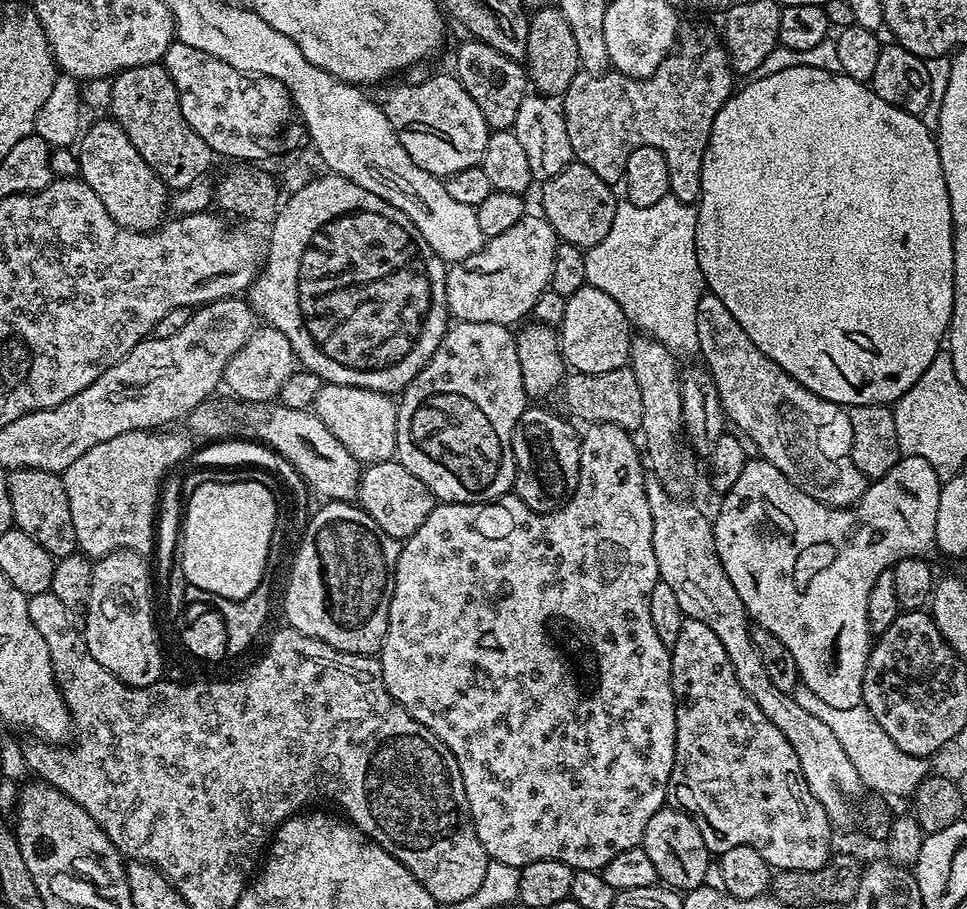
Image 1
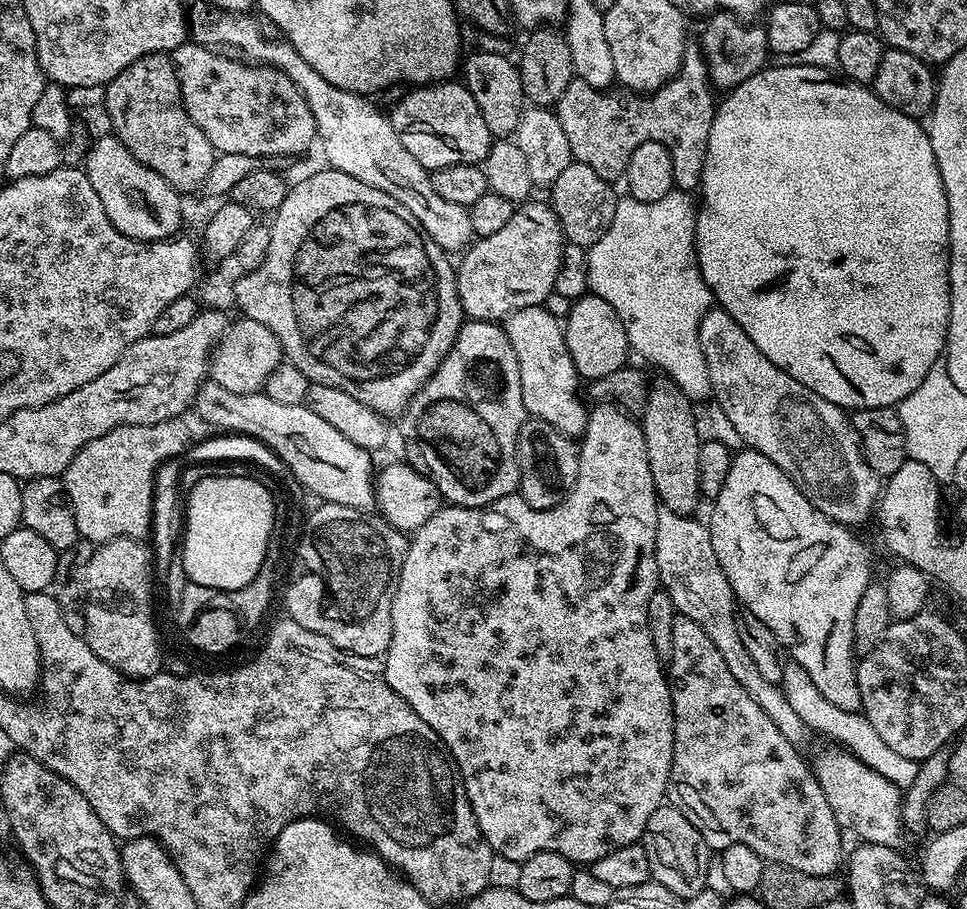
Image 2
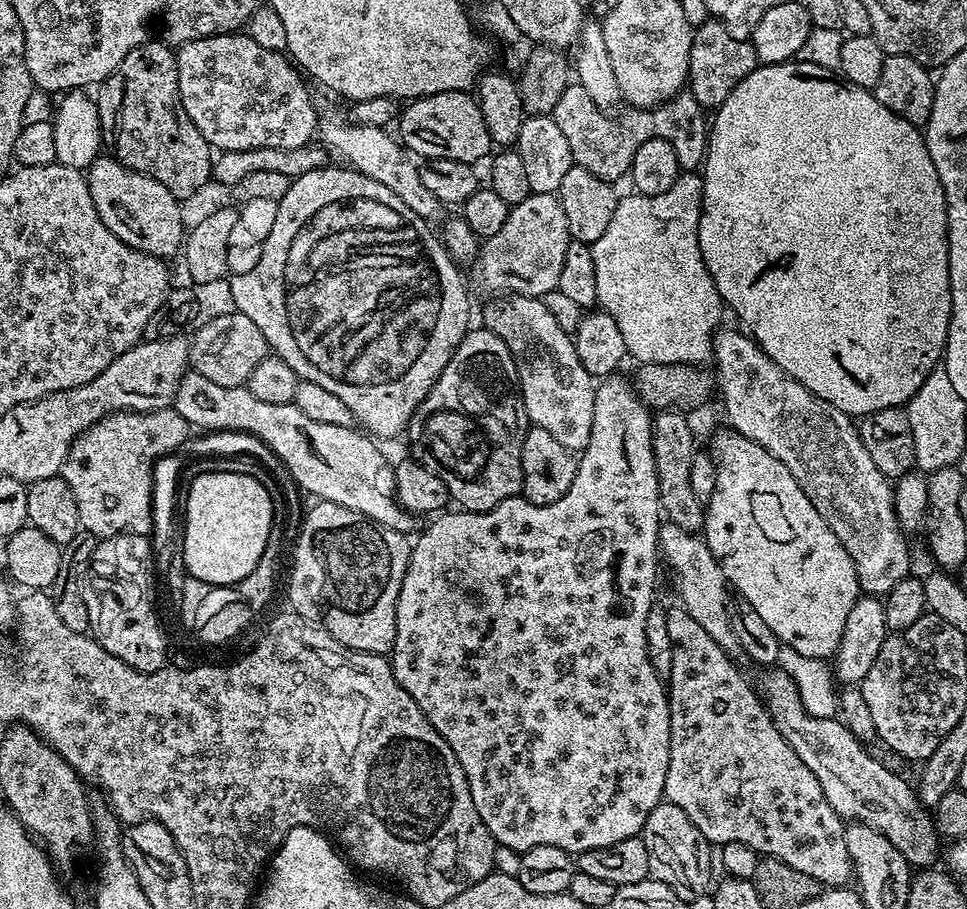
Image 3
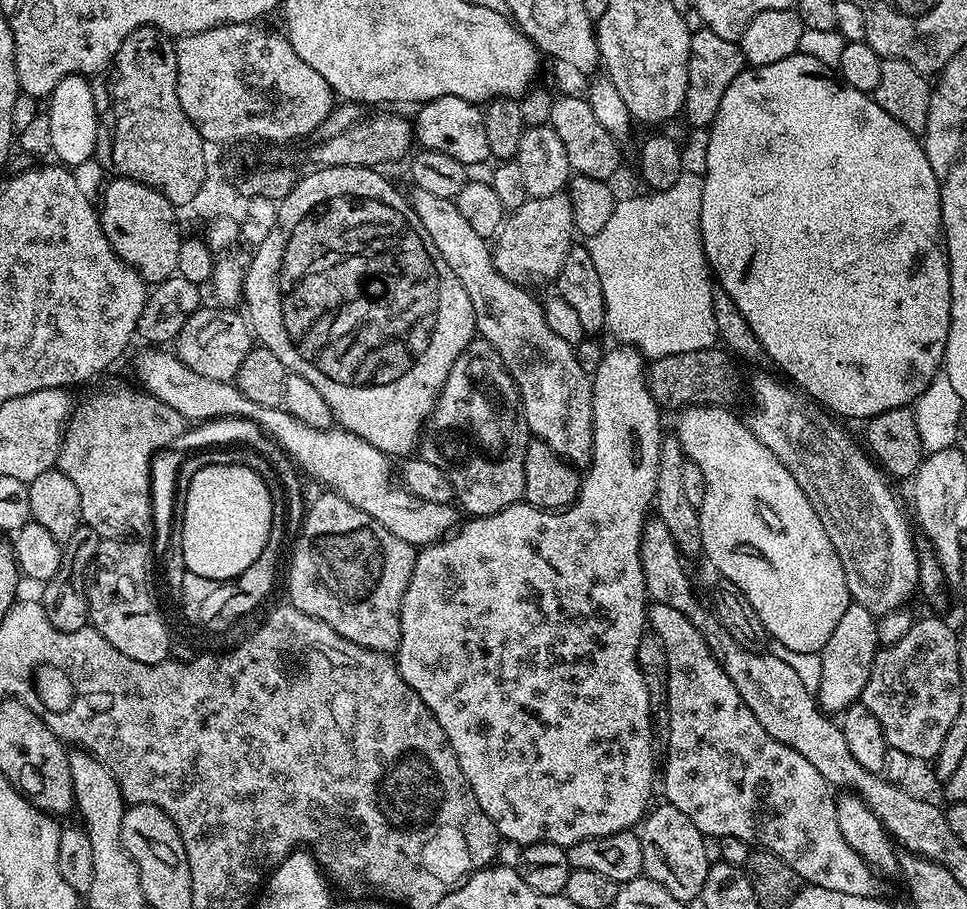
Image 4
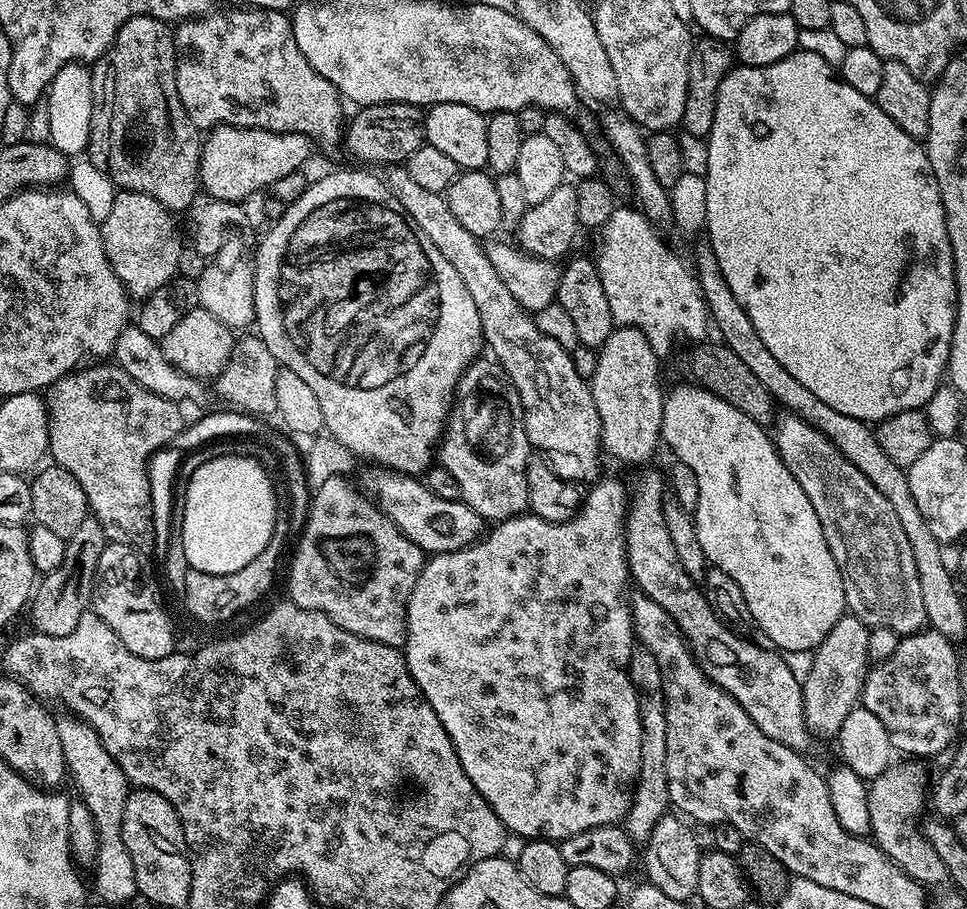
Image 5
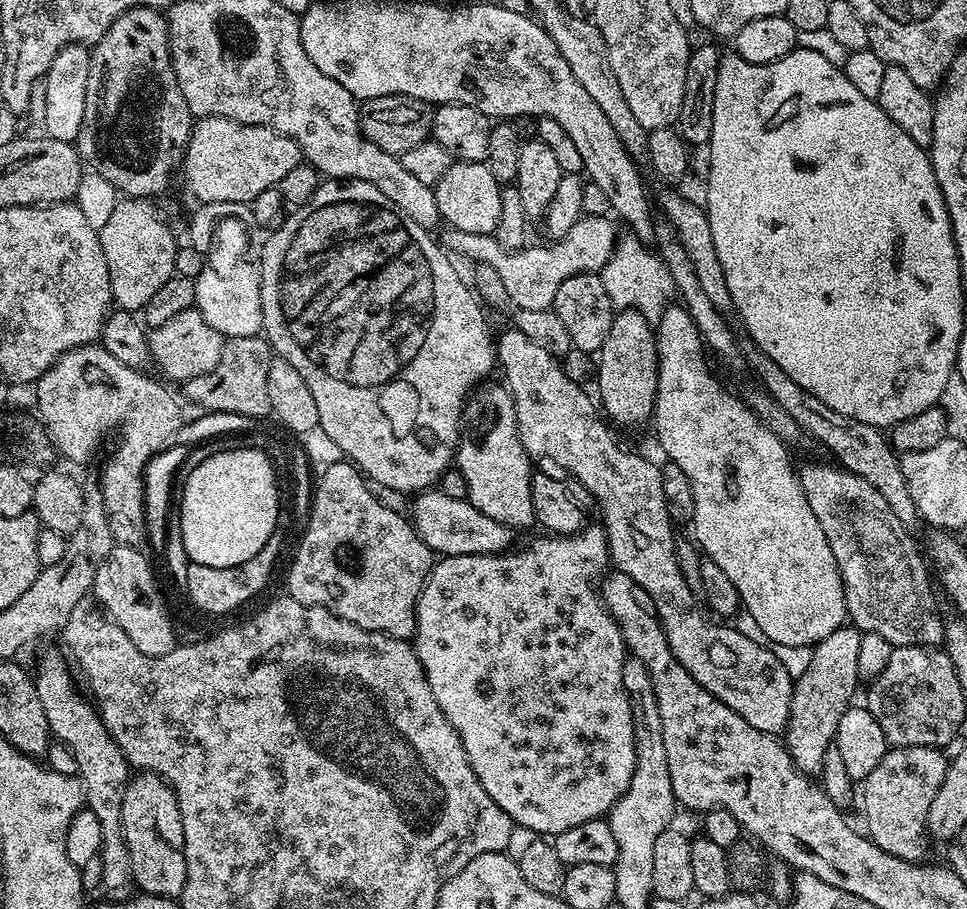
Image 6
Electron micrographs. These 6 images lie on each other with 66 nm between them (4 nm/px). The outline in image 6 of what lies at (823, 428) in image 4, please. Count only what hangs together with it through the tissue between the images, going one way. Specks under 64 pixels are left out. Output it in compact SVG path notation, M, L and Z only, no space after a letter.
M827 463L808 464L804 469L799 469L798 475L802 490L806 494L806 502L810 502L810 510L814 510L814 518L818 518L822 534L826 534L826 542L830 542L830 550L834 550L834 558L838 562L838 570L844 583L847 619L861 633L882 634L886 642L898 648L911 644L931 645L934 580L921 545L920 548L916 545L913 533L902 522L898 522L898 517L894 515L894 510L890 510L886 498L882 498L882 494L878 494L878 490L874 490L870 482L858 478L853 472L835 463Z

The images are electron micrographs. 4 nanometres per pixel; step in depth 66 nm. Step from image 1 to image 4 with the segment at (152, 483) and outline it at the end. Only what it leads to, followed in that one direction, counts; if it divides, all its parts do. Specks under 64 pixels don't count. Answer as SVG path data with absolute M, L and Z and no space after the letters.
M104 388L101 392L96 392L93 396L88 396L84 401L79 401L78 407L73 411L67 428L64 429L64 437L60 443L60 459L58 467L61 472L74 482L78 490L78 498L82 501L82 521L87 527L92 528L97 534L106 540L119 540L121 538L148 538L153 535L152 523L152 500L151 500L151 466L153 457L169 446L175 445L177 438L186 431L186 421L178 410L173 410L166 406L166 402L158 402L158 398L149 396L144 390L132 388Z

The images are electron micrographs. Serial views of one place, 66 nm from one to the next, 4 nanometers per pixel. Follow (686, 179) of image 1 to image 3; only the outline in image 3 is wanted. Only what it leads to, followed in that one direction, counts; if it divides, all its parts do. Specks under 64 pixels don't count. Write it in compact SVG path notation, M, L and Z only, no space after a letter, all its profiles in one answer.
M569 83L562 98L558 98L558 106L554 106L551 117L554 122L558 122L562 135L566 137L575 167L590 170L594 178L609 182L617 182L623 176L625 179L638 146L642 146L642 142L650 142L650 138L662 138L662 142L670 142L670 146L674 146L674 154L678 154L681 169L696 170L703 165L708 150L710 124L706 119L706 110L691 92L681 90L674 99L657 108L629 107L627 111L621 120L615 120L612 114L594 104L590 94L586 94L580 84Z

